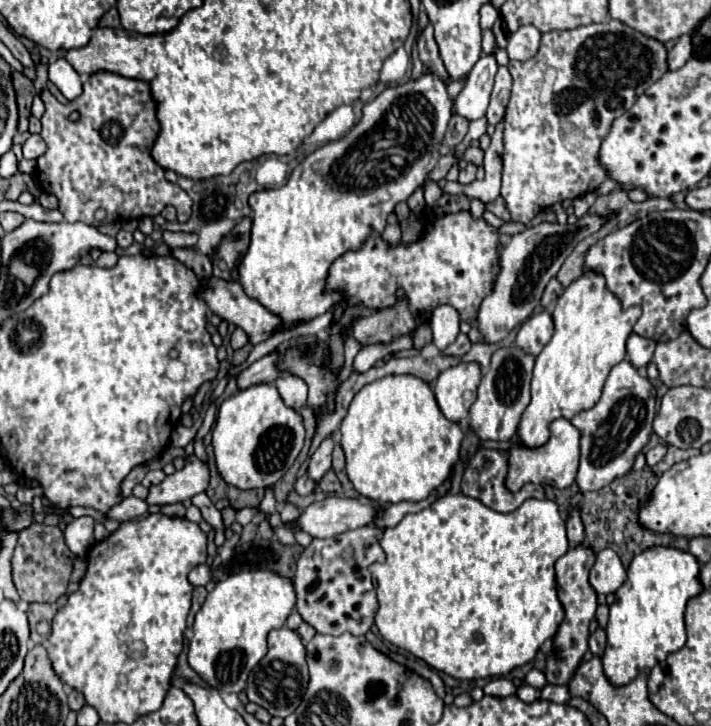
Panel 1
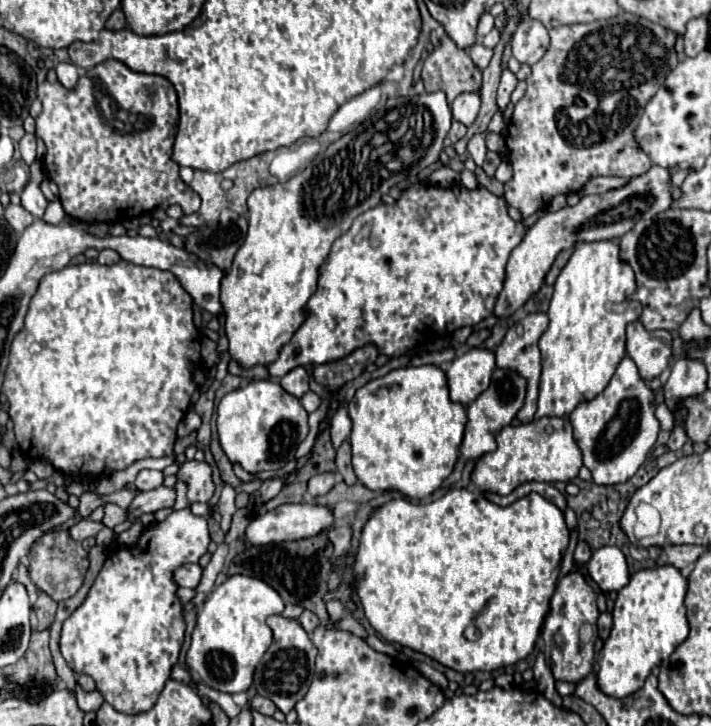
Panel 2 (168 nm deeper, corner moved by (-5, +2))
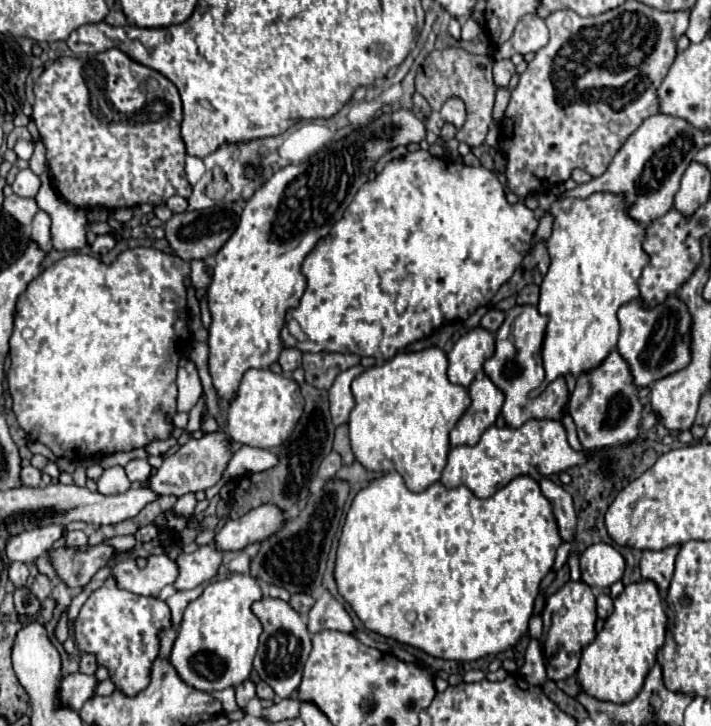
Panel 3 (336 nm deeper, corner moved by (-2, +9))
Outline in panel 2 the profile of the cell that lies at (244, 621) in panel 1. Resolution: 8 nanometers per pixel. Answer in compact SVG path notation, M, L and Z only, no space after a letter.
M240 574L230 576L206 598L196 614L192 642L186 652L186 666L200 676L204 686L228 694L246 692L252 684L254 668L272 644L272 630L268 628L266 618L282 614L282 610L284 602L280 594L266 582Z

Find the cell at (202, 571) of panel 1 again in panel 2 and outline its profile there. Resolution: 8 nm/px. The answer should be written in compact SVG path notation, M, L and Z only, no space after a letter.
M186 564L174 572L174 584L196 588L196 584L200 582L200 576L202 576L202 568L198 564Z

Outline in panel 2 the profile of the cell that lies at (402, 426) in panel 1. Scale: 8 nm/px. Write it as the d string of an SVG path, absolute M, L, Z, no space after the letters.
M408 366L408 368L398 368L398 370L392 370L388 372L386 376L382 378L376 378L376 380L370 380L368 384L364 384L362 388L356 390L356 396L352 398L352 402L348 404L348 412L350 412L350 418L352 418L352 434L350 434L351 445L351 464L356 470L356 476L358 480L370 488L370 490L398 490L402 492L406 498L410 500L426 500L428 496L432 496L440 486L442 482L452 474L454 470L454 464L458 460L458 448L460 448L460 442L462 442L462 436L464 436L464 426L466 426L466 408L458 402L452 402L450 396L448 396L448 386L446 386L446 374L440 366Z

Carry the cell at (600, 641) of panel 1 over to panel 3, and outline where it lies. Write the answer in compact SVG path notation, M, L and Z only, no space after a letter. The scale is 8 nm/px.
M601 593L601 595L597 597L597 617L599 617L599 619L607 619L607 617L611 615L611 611L613 611L613 601L611 601L611 597L609 597L607 593Z

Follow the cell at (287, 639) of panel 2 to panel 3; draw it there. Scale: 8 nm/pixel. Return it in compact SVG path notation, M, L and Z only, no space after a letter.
M263 597L253 605L253 613L263 623L263 633L259 641L259 651L253 661L253 669L259 673L261 681L265 681L275 691L277 697L287 699L303 679L303 667L311 653L311 635L301 615L281 599Z

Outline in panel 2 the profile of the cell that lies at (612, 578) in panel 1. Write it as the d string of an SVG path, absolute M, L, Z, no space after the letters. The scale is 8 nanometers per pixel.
M602 546L602 550L596 550L586 570L604 592L618 592L628 584L631 577L626 558L616 546Z

